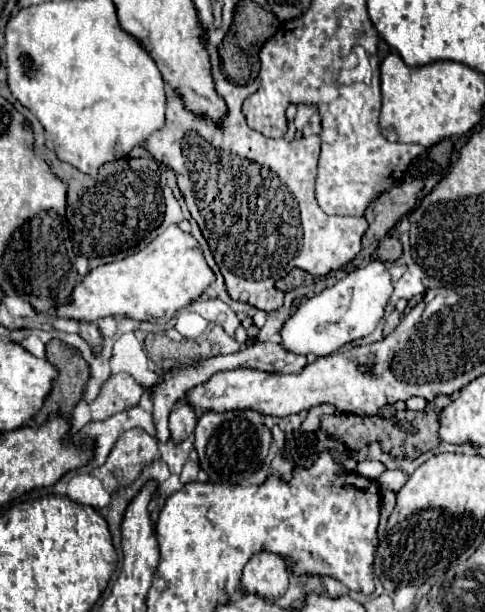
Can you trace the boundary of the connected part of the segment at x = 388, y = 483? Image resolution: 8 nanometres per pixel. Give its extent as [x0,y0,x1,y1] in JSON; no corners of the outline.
[378,471,408,491]

